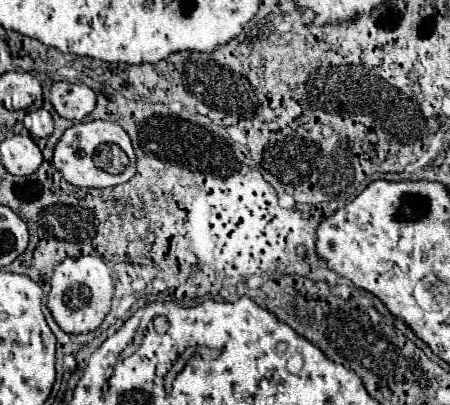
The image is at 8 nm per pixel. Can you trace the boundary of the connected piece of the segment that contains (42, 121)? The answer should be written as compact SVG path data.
M45 109L29 111L23 119L23 125L35 137L49 137L53 133L53 119L51 119L51 113Z

